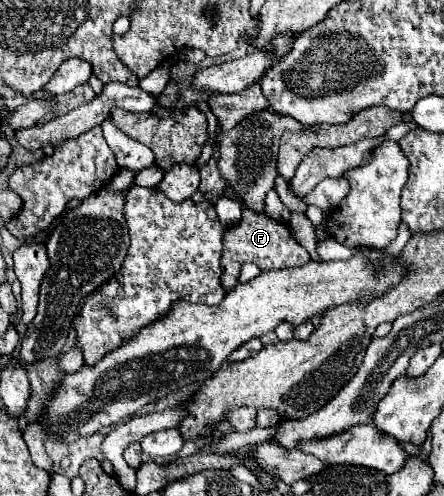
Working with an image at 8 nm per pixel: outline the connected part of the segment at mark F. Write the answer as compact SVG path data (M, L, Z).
M243 212L243 218L237 226L225 230L223 238L223 258L221 258L221 284L225 290L231 290L239 282L239 272L245 262L257 264L261 270L275 270L275 268L293 268L309 262L307 250L297 244L297 240L291 234L291 228L283 222L275 222L269 216L255 214L255 212Z

